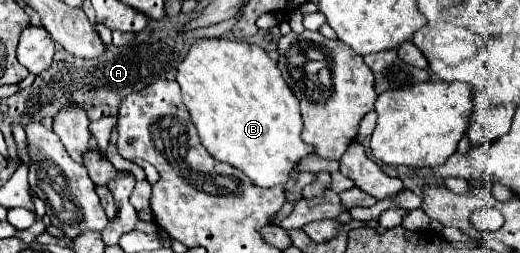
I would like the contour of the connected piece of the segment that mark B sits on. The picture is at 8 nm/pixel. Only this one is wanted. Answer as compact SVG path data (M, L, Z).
M201 38L187 50L187 56L179 62L177 82L183 92L183 104L187 106L191 120L197 126L203 146L217 160L229 162L231 166L243 170L253 184L271 188L279 182L287 182L297 160L313 152L313 146L301 140L303 122L299 114L299 100L285 84L277 64L261 46L243 40Z

